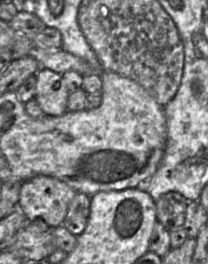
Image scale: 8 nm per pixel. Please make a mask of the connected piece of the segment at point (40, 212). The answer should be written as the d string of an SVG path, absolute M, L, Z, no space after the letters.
M37 175L22 183L19 210L29 221L42 219L48 226L62 225L76 191L65 182Z

